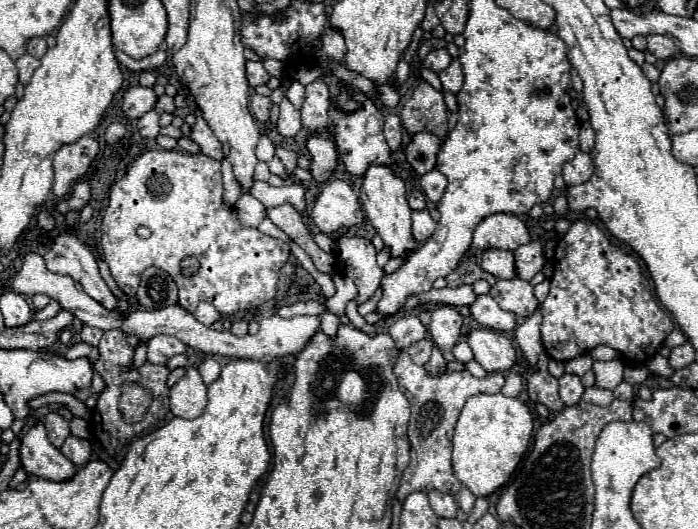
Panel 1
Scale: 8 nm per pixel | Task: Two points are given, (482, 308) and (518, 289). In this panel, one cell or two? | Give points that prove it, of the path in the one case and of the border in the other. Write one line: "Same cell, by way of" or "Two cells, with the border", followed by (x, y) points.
Two cells, with the border (489, 293), (500, 308), (513, 312), (519, 320)

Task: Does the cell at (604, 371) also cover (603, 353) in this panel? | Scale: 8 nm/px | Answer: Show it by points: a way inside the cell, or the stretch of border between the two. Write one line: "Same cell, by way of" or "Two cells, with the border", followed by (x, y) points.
Two cells, with the border (595, 361), (609, 362), (610, 360), (614, 360), (614, 358), (619, 357)

